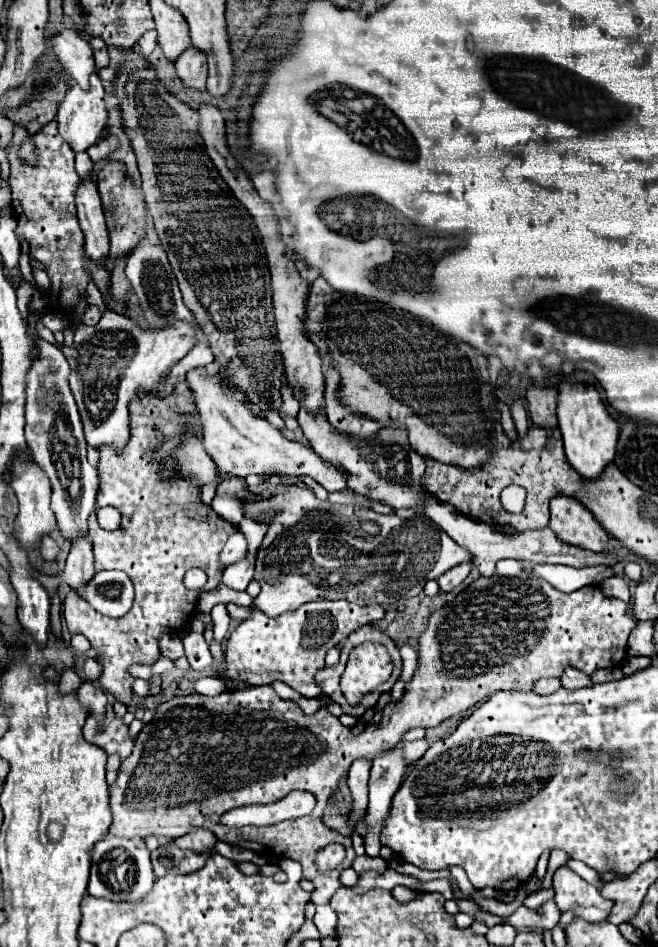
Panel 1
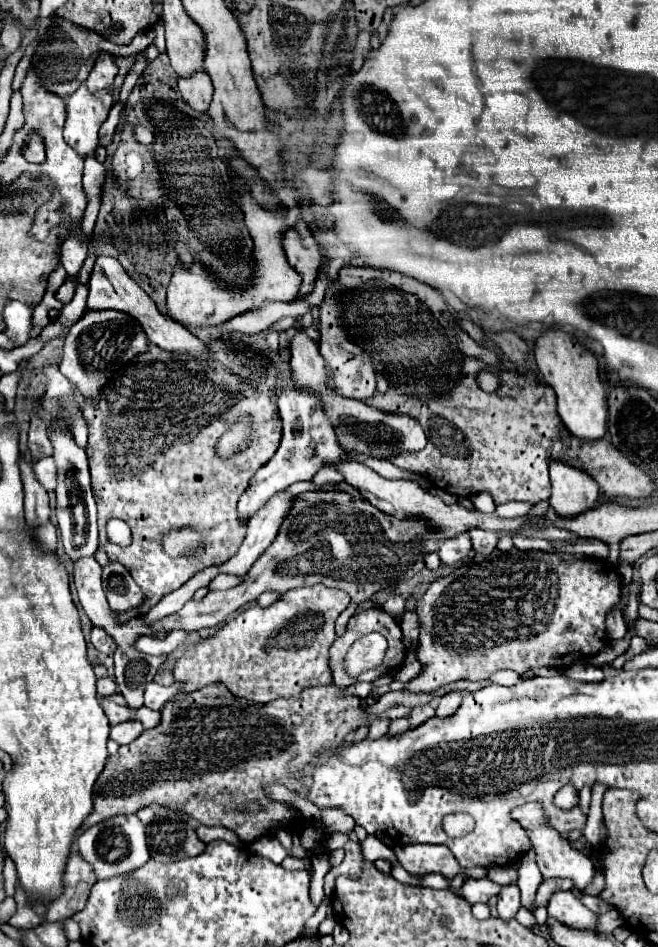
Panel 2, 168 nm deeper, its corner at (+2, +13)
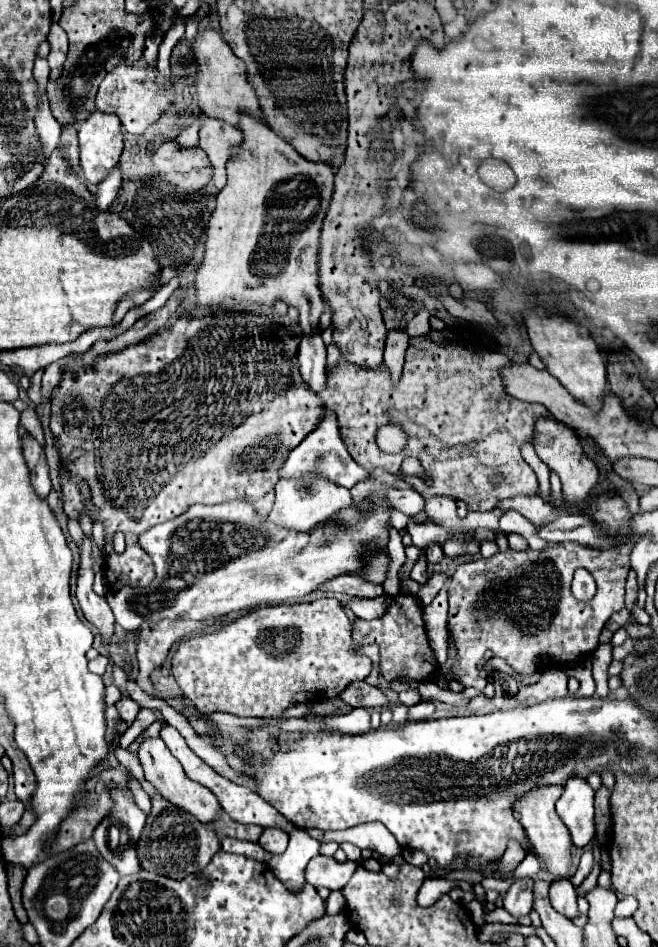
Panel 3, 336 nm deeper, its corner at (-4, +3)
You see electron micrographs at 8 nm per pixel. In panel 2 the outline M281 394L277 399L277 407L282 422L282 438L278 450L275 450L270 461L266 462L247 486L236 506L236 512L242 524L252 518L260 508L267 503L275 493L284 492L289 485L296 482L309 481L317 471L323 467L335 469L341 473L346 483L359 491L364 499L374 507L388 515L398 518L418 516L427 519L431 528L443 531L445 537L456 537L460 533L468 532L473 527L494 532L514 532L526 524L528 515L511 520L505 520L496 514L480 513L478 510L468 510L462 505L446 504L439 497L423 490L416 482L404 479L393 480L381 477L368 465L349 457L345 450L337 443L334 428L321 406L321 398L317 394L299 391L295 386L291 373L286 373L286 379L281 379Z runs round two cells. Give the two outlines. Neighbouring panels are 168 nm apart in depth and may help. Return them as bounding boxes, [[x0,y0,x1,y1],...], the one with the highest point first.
[[236,373,349,524],[324,457,528,538]]

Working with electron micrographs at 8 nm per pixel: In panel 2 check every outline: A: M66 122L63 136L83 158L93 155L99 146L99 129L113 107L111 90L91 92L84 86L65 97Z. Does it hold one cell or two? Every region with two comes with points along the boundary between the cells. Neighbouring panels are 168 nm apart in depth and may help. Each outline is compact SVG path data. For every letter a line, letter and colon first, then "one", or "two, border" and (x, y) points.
A: one

